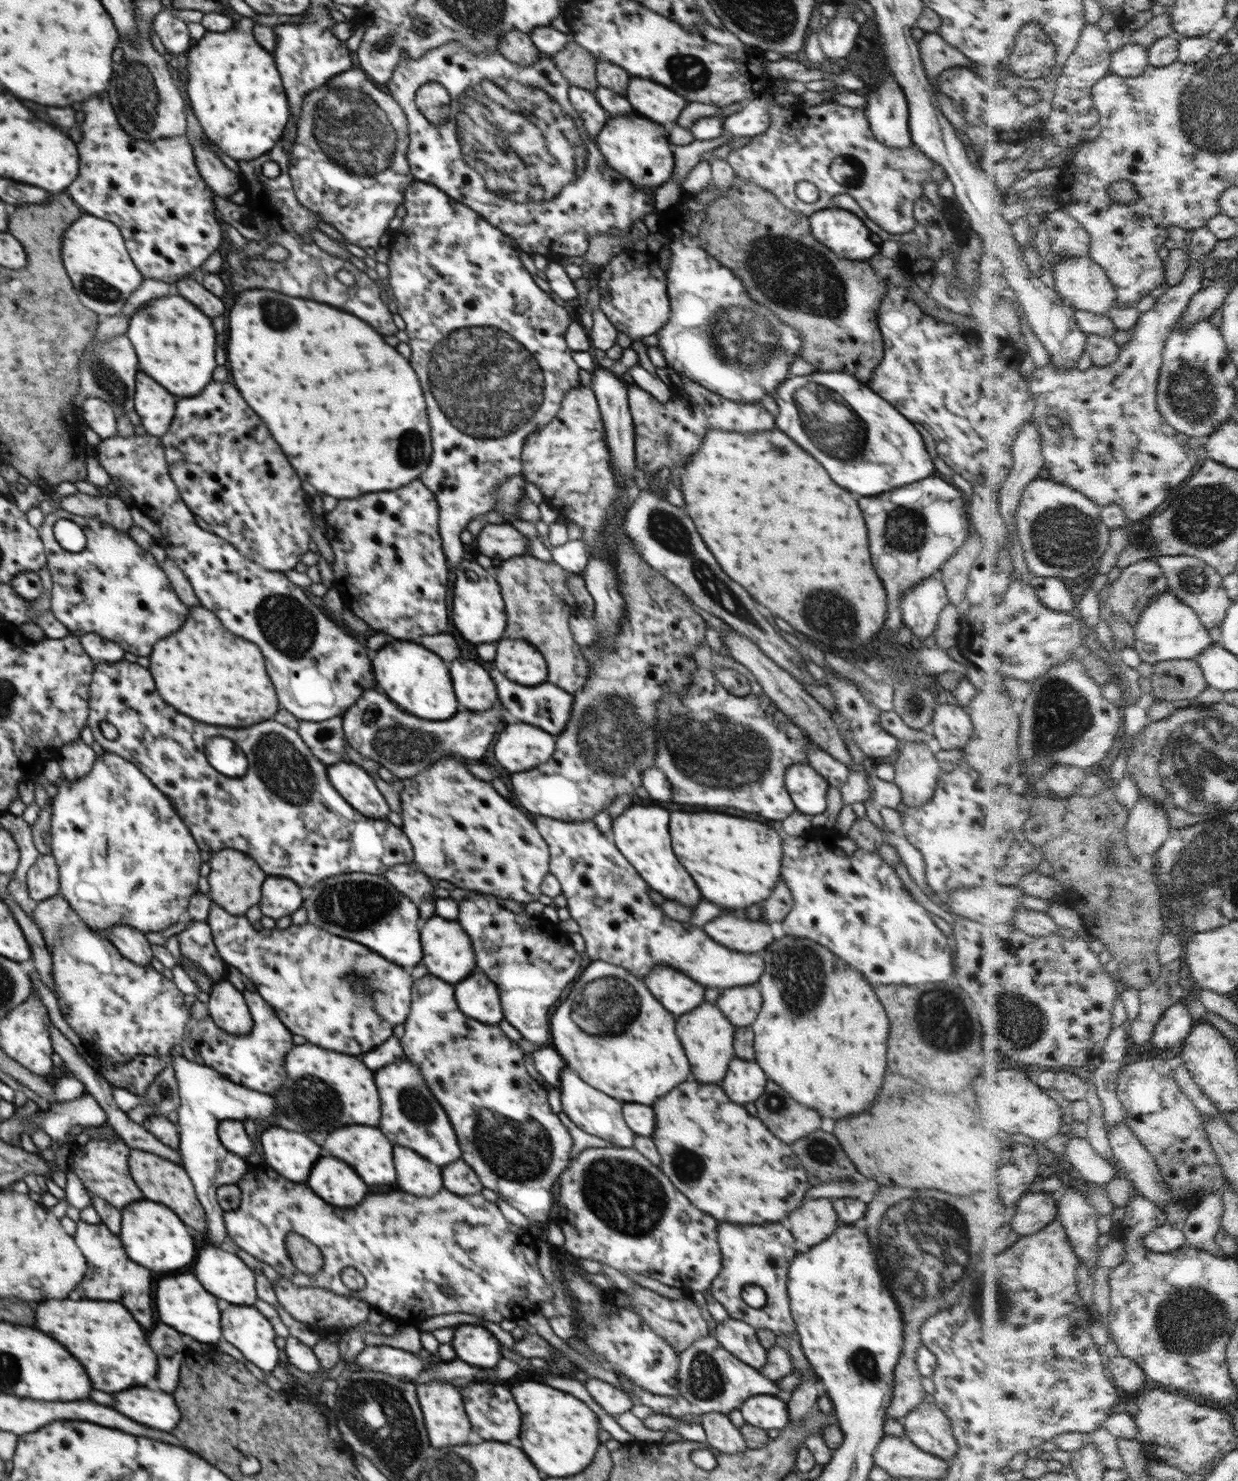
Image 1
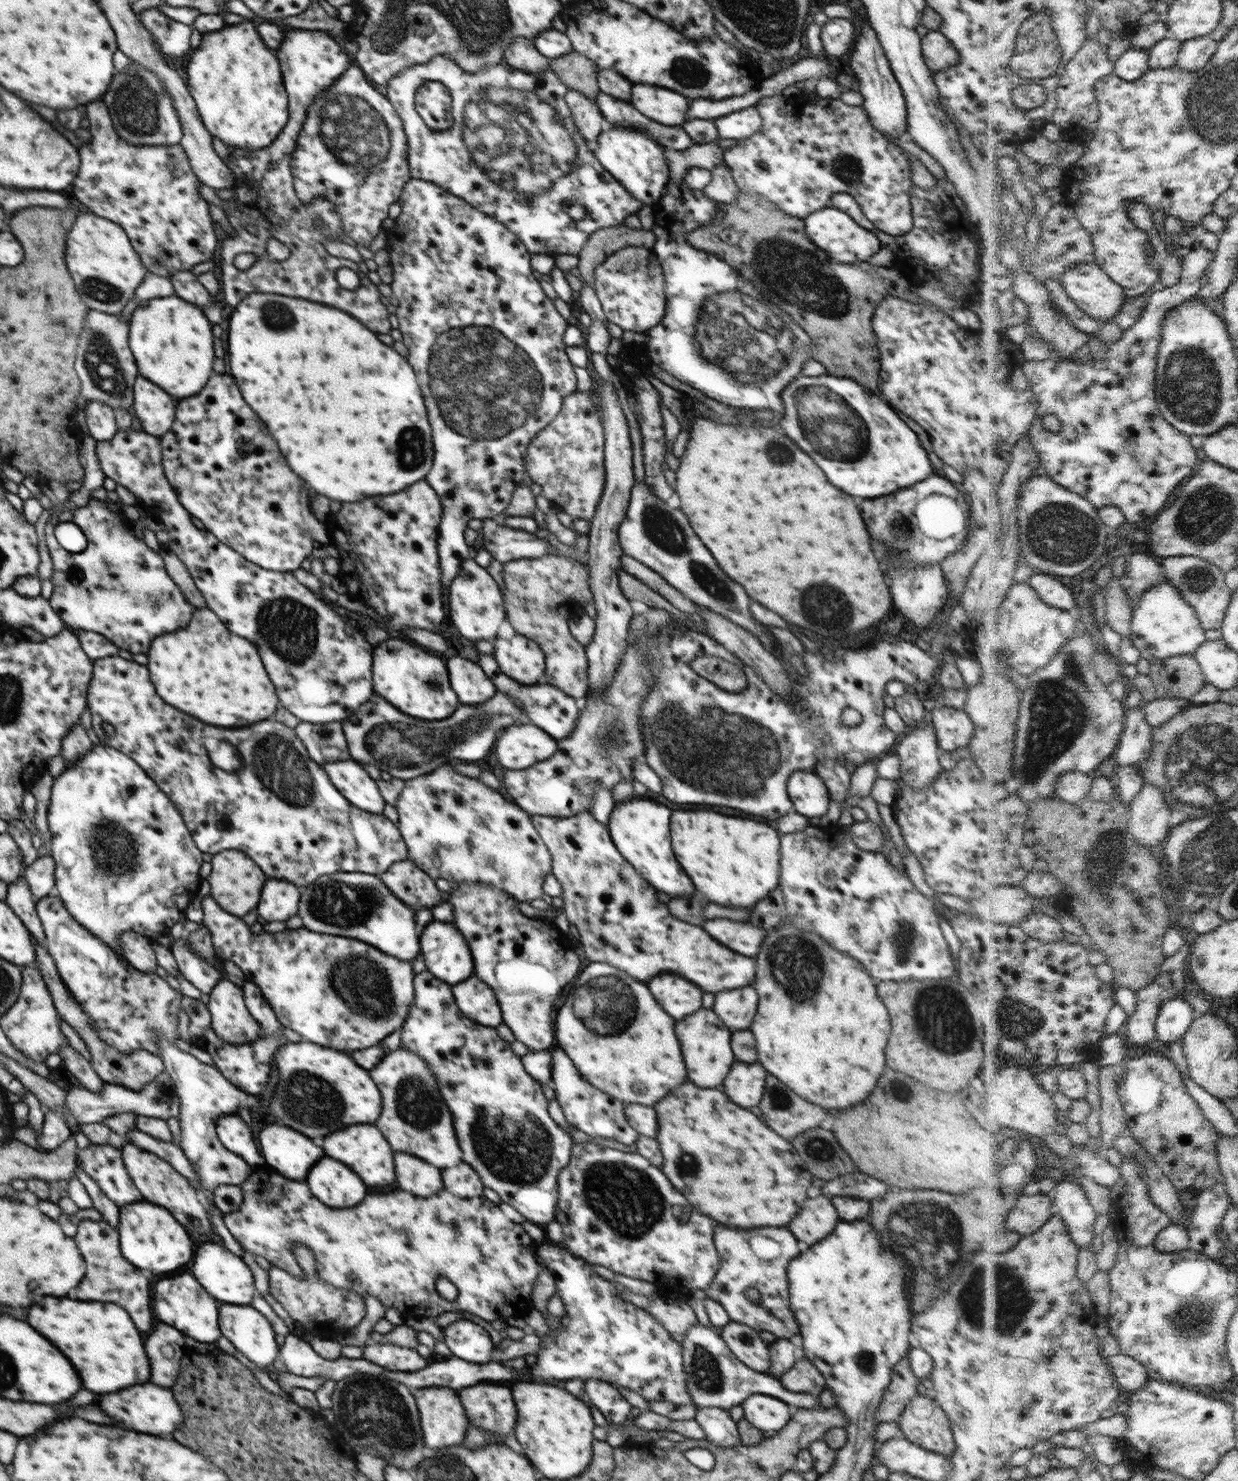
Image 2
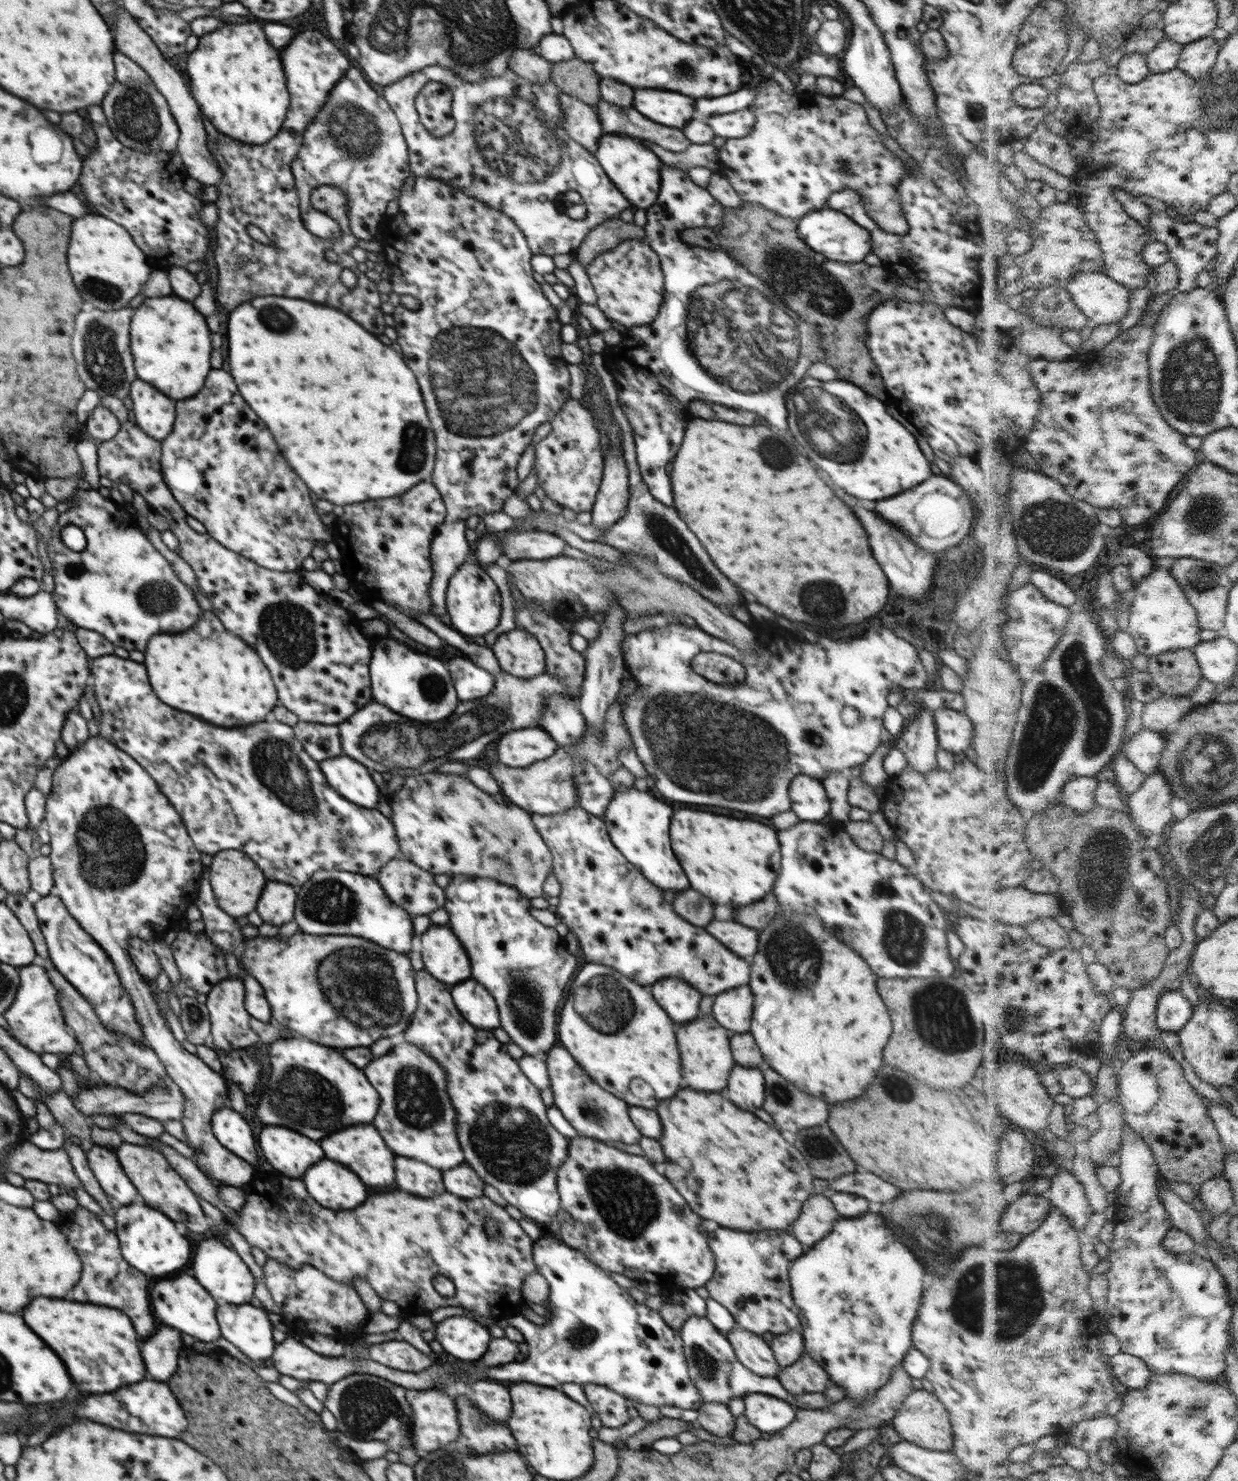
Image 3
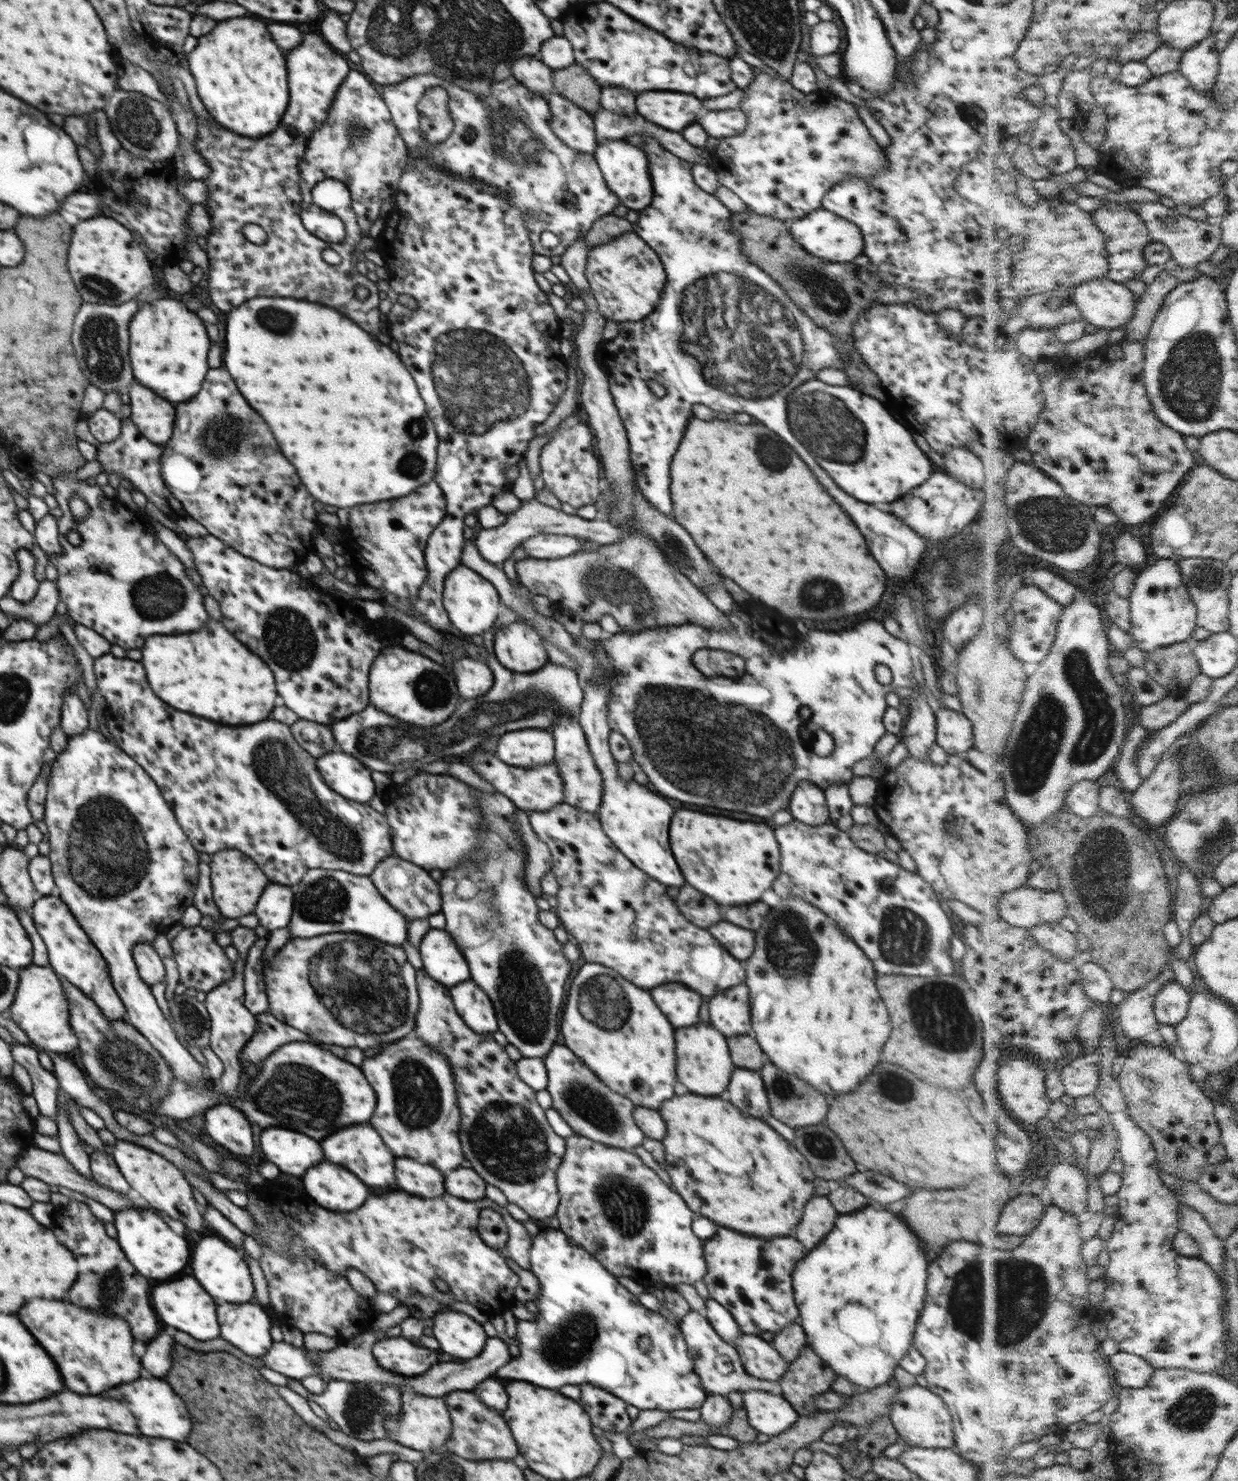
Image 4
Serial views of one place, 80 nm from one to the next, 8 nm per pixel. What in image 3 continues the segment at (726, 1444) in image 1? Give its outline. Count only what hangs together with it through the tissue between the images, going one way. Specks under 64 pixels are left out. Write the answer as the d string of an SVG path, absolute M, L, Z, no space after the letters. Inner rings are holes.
M702 1403L697 1410L699 1426L718 1438L733 1436L735 1416L732 1416L728 1404Z

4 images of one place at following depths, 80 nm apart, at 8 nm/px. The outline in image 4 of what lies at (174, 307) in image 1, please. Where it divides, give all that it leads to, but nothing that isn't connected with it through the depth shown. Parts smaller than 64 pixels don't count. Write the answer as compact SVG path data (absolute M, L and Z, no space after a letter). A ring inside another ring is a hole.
M170 297L142 304L130 322L130 358L134 378L158 396L180 403L200 392L208 372L210 338L202 320L186 304Z

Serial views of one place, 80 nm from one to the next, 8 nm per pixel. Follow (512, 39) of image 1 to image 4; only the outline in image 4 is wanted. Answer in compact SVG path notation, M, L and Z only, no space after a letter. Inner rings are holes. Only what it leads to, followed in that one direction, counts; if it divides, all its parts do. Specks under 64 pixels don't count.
M521 56L512 63L511 74L524 88L545 99L554 92L553 70L538 56Z

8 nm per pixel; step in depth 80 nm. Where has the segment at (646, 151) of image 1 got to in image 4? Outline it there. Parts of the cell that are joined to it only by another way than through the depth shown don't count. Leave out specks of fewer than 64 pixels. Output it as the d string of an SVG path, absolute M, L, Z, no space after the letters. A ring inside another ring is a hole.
M608 139L597 143L593 155L602 171L603 179L608 183L607 187L616 194L621 204L629 209L640 211L652 202L654 191L653 180L649 173L649 160L641 148L623 139Z

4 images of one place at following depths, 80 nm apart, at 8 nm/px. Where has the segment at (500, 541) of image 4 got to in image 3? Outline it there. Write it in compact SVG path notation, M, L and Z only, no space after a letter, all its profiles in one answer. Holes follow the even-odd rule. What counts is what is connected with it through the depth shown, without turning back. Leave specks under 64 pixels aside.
M594 353L592 354L592 363L597 370L599 377L604 386L606 398L610 405L612 415L614 415L617 426L620 428L622 436L622 449L623 456L626 460L626 465L629 468L629 496L630 501L627 504L627 511L625 515L609 526L605 530L599 530L593 524L584 526L577 520L566 520L562 514L546 517L543 509L540 511L532 511L530 515L524 518L516 518L515 526L511 530L504 530L496 533L487 533L485 531L480 532L479 539L473 545L475 556L478 556L478 563L487 567L502 556L503 548L499 544L499 538L502 535L508 533L519 533L524 531L544 531L547 533L555 534L554 523L570 529L574 534L578 534L580 538L584 540L598 541L614 548L622 550L635 550L637 554L643 554L648 559L656 561L657 568L663 573L664 576L675 578L682 584L689 584L696 592L700 593L706 600L712 601L718 608L724 612L728 612L727 608L733 606L733 604L747 604L746 594L740 596L740 588L734 586L716 566L714 562L710 560L708 552L702 548L702 544L698 542L698 538L690 532L690 528L686 526L686 522L680 520L678 512L670 506L664 506L661 502L658 502L652 494L650 494L649 488L644 484L639 466L636 460L636 445L634 442L632 428L624 414L617 394L617 388L612 374L608 368L606 368L606 354Z

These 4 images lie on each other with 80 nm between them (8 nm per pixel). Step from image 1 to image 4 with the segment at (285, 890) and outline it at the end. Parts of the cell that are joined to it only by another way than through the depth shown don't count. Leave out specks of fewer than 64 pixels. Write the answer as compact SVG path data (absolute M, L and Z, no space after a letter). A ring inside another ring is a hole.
M269 882L258 900L254 914L258 917L259 924L270 931L288 927L294 908L293 901L294 893L291 887Z

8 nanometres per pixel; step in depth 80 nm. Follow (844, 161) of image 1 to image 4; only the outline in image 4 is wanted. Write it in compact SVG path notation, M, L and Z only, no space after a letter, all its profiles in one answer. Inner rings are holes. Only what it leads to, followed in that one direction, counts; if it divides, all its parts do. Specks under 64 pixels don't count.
M768 73L755 74L750 86L741 91L746 92L747 94L745 98L741 100L738 108L748 117L746 128L736 136L728 136L721 139L718 146L712 150L711 167L716 171L719 184L724 185L726 188L732 190L732 192L735 192L744 201L744 204L747 204L747 206L754 212L764 216L773 216L778 220L791 222L806 216L813 210L822 208L822 201L827 195L827 192L832 190L832 188L834 188L841 180L844 180L849 176L869 180L869 178L873 178L877 172L889 168L889 160L887 159L886 153L883 151L883 148L876 143L874 137L870 135L868 128L864 125L862 118L858 115L858 110L854 103L844 101L832 94L823 92L805 95L802 92L796 91L796 88L792 87L791 82L783 76L771 76Z

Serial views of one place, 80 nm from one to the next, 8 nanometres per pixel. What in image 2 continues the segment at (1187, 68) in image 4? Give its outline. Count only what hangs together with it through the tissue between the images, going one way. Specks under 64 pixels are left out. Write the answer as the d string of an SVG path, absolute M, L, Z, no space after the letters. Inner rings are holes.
M1214 34L1183 42L1183 49L1179 56L1179 65L1188 68L1190 72L1204 69L1215 57L1219 44L1220 42L1215 39Z

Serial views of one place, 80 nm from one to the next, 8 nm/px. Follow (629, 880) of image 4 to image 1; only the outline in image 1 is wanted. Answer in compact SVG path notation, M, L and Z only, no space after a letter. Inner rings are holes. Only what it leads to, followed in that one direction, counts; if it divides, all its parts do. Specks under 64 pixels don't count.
M536 816L536 829L540 832L542 839L547 842L549 853L551 854L549 862L549 872L552 873L561 884L562 894L568 900L566 908L569 910L571 918L576 920L579 924L579 933L583 936L586 943L586 954L592 961L604 961L617 967L622 967L628 972L632 972L634 976L644 978L652 967L665 967L671 966L680 972L683 972L686 976L689 976L692 980L700 983L704 988L719 988L727 989L732 987L739 987L744 985L752 985L756 983L762 976L765 969L764 957L762 952L760 953L741 953L738 951L730 950L722 944L718 944L715 940L712 940L701 928L690 925L689 923L682 923L671 918L667 918L663 912L661 912L660 906L656 905L648 894L648 885L644 882L644 879L637 873L637 870L628 862L628 859L615 847L615 844L610 838L604 836L604 833L596 827L593 820L578 820L578 821L562 821L556 820L547 816Z

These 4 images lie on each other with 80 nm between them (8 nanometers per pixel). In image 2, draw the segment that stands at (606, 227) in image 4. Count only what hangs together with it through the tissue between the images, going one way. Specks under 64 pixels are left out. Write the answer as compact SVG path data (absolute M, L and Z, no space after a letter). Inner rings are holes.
M624 223L620 226L601 228L591 234L579 254L578 268L583 282L594 289L594 271L611 254L626 246L643 246L653 249L656 235L652 230L632 229Z

